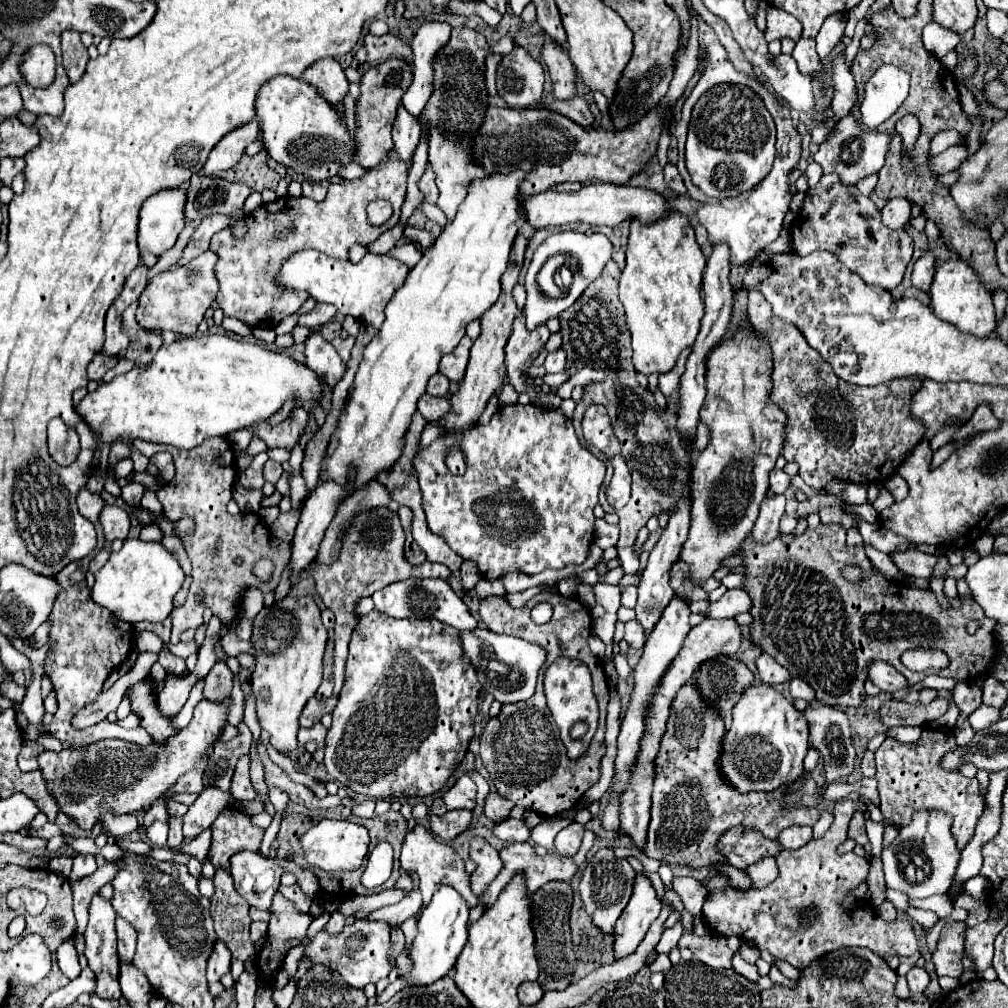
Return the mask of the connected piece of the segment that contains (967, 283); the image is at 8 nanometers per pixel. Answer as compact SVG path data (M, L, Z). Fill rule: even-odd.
M961 258L945 260L937 272L931 286L931 308L935 316L945 322L951 322L959 330L969 330L975 336L989 336L995 330L995 310L991 302L991 292L979 280L977 272Z

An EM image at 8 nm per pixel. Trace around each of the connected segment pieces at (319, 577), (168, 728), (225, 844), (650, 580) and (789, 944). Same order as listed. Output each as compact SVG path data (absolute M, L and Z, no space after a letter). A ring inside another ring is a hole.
M375 508L375 512L365 512L357 516L357 522L347 532L347 540L343 540L343 552L335 564L321 566L311 564L307 572L315 576L317 594L323 598L325 606L335 614L335 690L333 696L339 698L341 686L343 686L343 674L345 674L345 660L347 660L347 646L351 640L351 632L357 624L355 614L355 598L371 596L373 592L393 584L403 582L409 578L441 578L447 581L451 572L443 564L431 564L428 560L425 564L413 566L407 560L403 560L403 528L397 518L397 512L389 512L387 508Z
M141 680L133 684L129 690L129 702L131 702L131 714L139 718L139 726L145 728L153 742L163 744L171 736L175 736L179 730L171 724L169 716L163 716L157 708L157 694L151 688L149 680Z
M223 808L211 826L209 862L215 868L229 870L229 858L241 850L259 852L265 828L251 824L249 814L237 808Z
M689 488L683 496L683 500L679 502L679 508L677 512L669 518L669 524L667 528L663 530L661 534L661 540L655 544L653 552L649 554L649 562L647 562L647 568L641 572L643 578L641 578L641 584L639 584L639 600L637 600L637 606L635 606L635 612L637 612L637 620L643 624L647 636L651 632L651 628L655 626L655 620L659 620L659 612L663 612L663 608L667 606L667 602L671 600L671 596L675 596L675 592L671 592L671 586L669 586L669 572L671 572L671 566L679 560L679 552L681 552L681 546L683 542L687 540L687 532L689 532Z
M847 798L835 802L831 808L833 822L829 830L799 850L783 850L777 856L779 876L769 886L749 890L727 886L709 890L703 904L703 918L711 932L753 942L759 950L767 950L777 960L789 962L797 970L805 970L813 960L819 960L829 952L851 946L869 948L885 960L891 956L913 956L917 952L917 938L909 922L899 918L891 924L883 922L867 902L849 894L849 890L865 882L869 874L867 858L859 858L857 854L837 854L837 846L845 842L849 820L857 810L867 812L861 802ZM847 908L855 908L855 918Z

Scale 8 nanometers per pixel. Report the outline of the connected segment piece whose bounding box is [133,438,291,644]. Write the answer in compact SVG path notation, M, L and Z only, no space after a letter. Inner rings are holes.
M211 438L191 450L163 448L163 444L147 444L143 440L135 440L133 446L148 458L162 451L171 452L177 474L169 484L165 484L157 492L157 500L161 502L163 514L167 520L177 522L183 516L191 516L197 524L197 530L193 532L193 536L179 536L191 564L193 564L193 576L191 576L193 582L191 582L185 604L171 612L171 620L173 620L171 642L177 644L179 634L183 630L197 628L201 624L203 606L211 608L213 616L217 616L225 624L239 616L239 606L241 606L243 594L249 588L259 588L263 594L275 590L281 580L281 574L287 566L287 556L291 556L291 552L289 552L289 544L279 544L277 548L271 546L269 528L260 521L256 514L241 512L232 515L227 512L227 502L231 500L233 480L237 476L233 450L231 450L227 438ZM237 556L241 556L245 560L245 564L235 566L233 558L237 558ZM261 558L269 558L275 562L273 580L267 584L261 584L251 574L251 566ZM197 592L205 592L205 600L201 604L195 600Z

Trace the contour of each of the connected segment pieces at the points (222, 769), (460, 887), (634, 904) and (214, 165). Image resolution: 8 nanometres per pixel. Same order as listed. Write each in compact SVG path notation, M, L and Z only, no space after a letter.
M239 724L239 736L227 740L227 742L217 740L209 754L207 770L203 772L205 788L213 786L213 788L227 792L231 786L233 772L235 772L235 764L237 764L239 756L249 754L249 746L251 746L251 732L249 732L247 724Z
M417 824L407 836L405 836L405 842L403 842L403 850L401 850L401 868L411 868L419 874L419 890L423 894L423 906L421 910L429 904L429 900L433 898L433 894L441 888L441 886L451 886L455 888L463 900L469 904L469 908L475 908L477 906L477 896L471 892L469 888L469 874L465 872L465 864L463 860L459 858L459 854L447 846L447 844L441 844L441 842L435 842L433 840L433 834L427 832L421 824Z
M637 876L633 896L613 930L615 960L621 960L637 950L637 946L645 938L651 922L659 916L659 912L661 912L661 902L653 886L649 884L647 878Z
M255 118L247 124L231 130L227 136L223 136L223 140L219 140L215 144L215 148L211 150L211 154L203 166L203 172L215 174L215 172L233 168L241 160L245 146L249 142L257 140L257 134L259 134L259 126L257 126Z

